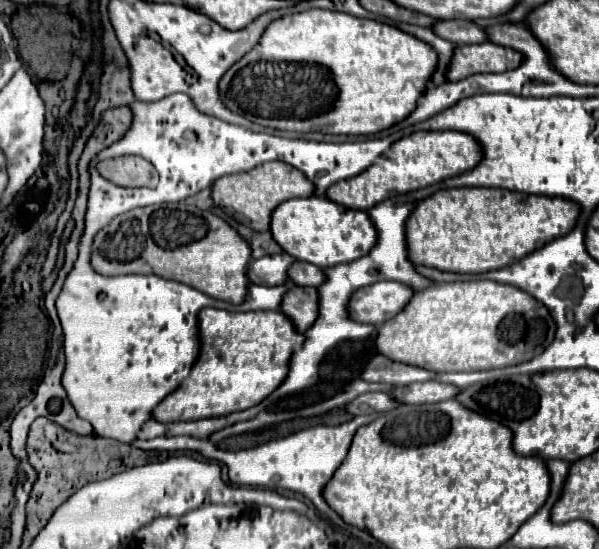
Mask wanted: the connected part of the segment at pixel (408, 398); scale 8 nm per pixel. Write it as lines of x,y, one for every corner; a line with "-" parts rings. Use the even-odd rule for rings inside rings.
414,382
408,386
396,386
394,396
404,404
428,404
428,402
444,402
456,398
460,392
458,386
442,384
442,382

